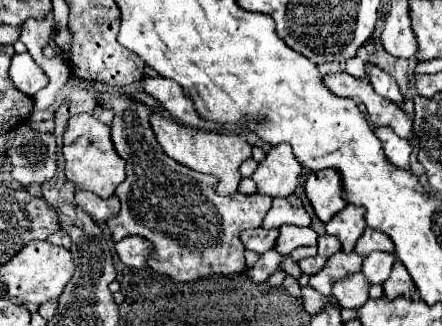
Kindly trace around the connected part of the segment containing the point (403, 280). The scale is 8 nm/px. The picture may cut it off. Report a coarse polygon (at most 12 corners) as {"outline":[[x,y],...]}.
{"outline":[[399,260],[383,284],[385,296],[415,298],[415,284]]}

